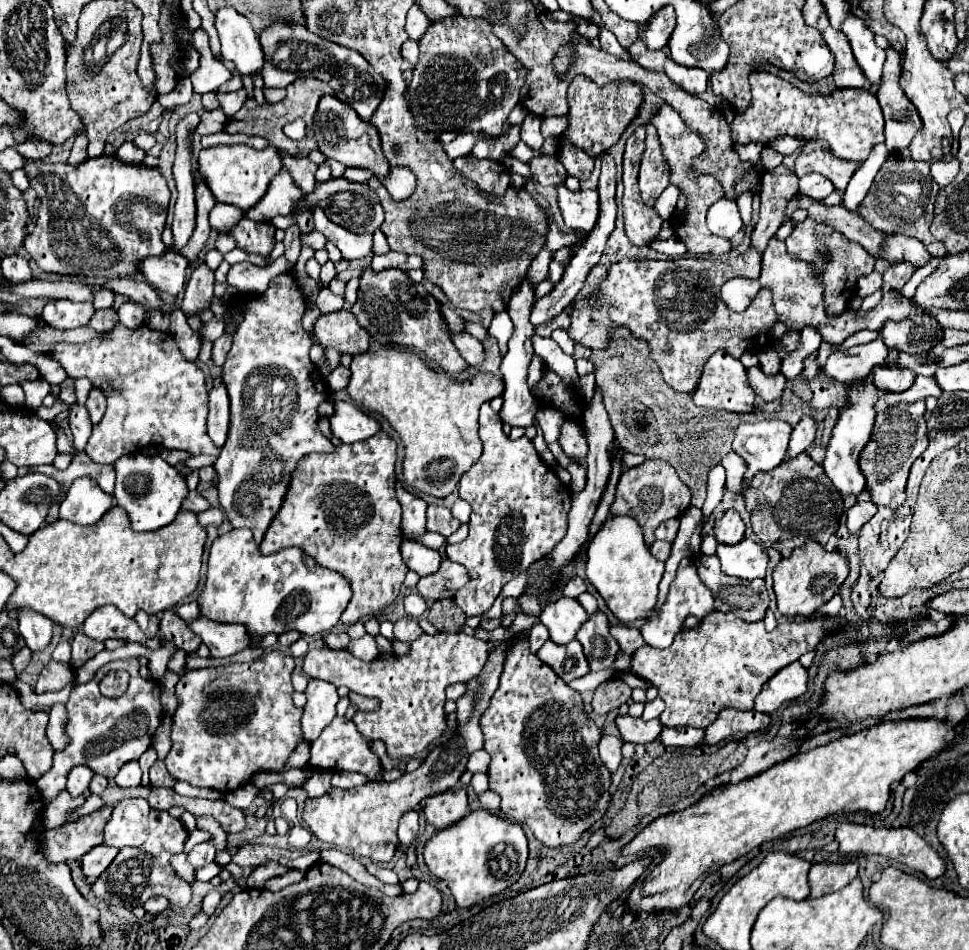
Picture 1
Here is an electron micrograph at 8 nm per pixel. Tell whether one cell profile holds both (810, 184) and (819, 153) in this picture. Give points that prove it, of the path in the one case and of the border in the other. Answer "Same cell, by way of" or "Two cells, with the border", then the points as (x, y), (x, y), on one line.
Two cells, with the border (799, 178), (811, 173), (820, 173), (821, 175), (827, 177), (829, 181), (831, 181), (831, 183), (835, 186), (836, 190)

